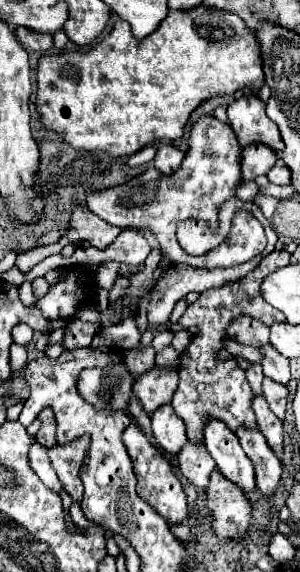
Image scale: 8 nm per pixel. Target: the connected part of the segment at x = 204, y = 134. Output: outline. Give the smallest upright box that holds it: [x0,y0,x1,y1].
[87,114,243,268]

